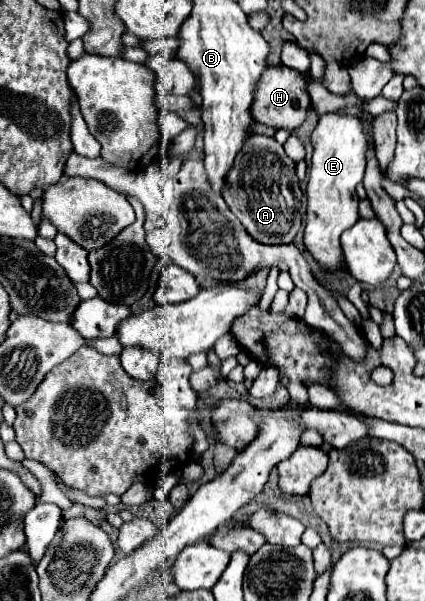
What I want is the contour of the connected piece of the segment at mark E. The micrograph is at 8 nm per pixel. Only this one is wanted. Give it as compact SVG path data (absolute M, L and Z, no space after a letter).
M332 111L320 115L312 133L312 171L308 179L308 225L304 243L308 251L326 267L338 269L342 261L340 235L358 221L358 195L356 185L362 183L366 169L368 143L364 137L362 121L356 115Z

